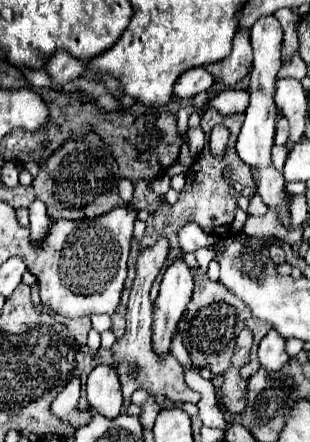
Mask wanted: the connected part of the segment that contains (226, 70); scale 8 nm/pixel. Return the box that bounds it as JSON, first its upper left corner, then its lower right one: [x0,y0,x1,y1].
[204,29,252,87]

